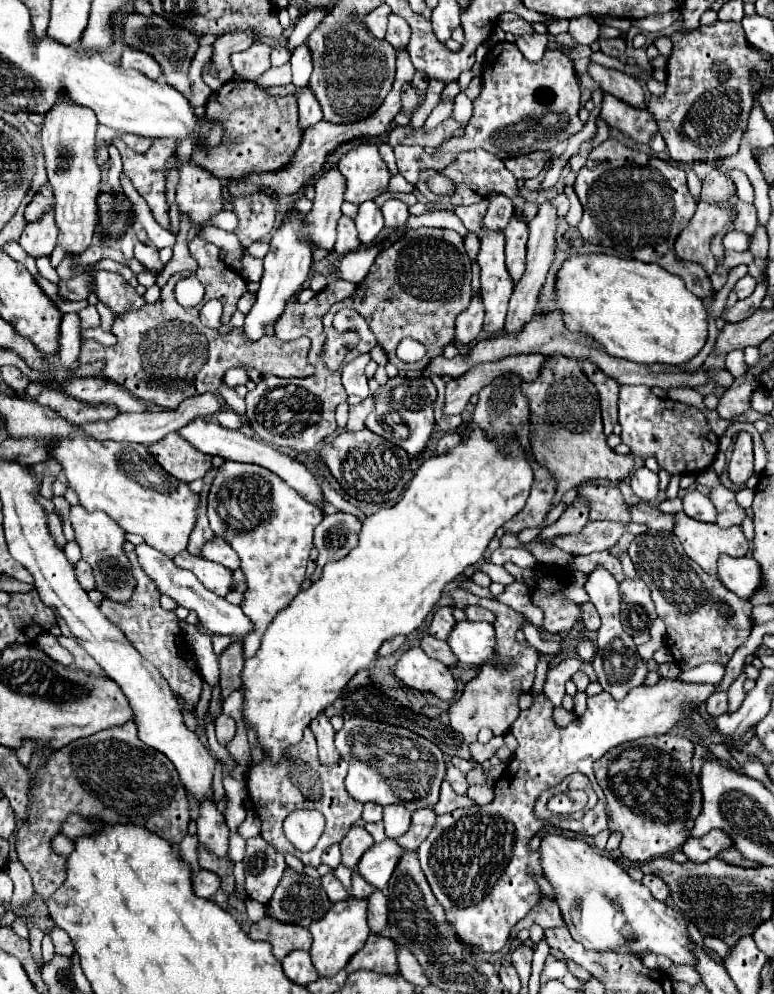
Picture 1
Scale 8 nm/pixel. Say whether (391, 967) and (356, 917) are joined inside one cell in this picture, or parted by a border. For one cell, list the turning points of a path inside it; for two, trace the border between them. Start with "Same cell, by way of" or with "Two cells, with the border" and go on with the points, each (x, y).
Two cells, with the border (345, 969), (353, 954), (361, 951), (370, 933)

